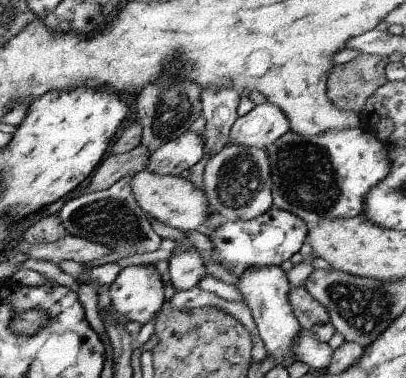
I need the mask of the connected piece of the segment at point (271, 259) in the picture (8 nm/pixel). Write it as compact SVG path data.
M270 207L253 220L225 221L209 234L208 238L214 245L211 257L225 268L236 266L239 272L250 266L280 266L282 261L299 251L306 241L307 231L308 227L304 221L292 212Z

